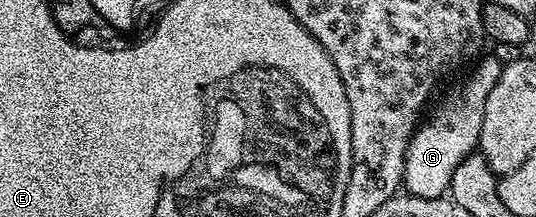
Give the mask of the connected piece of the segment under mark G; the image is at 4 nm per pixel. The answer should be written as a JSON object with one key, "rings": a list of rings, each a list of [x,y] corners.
{"rings":[[[493,56],[479,57],[469,67],[470,75],[455,90],[448,91],[434,111],[431,109],[425,115],[424,121],[406,145],[402,173],[405,193],[421,198],[440,198],[449,191],[458,165],[478,150],[480,128],[484,128],[484,103],[488,100],[488,92],[496,88],[496,80],[500,80],[502,67],[503,64]]]}

